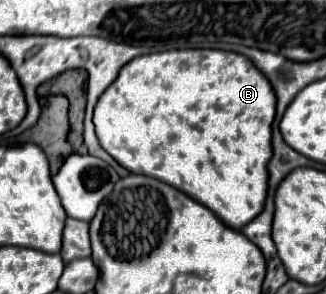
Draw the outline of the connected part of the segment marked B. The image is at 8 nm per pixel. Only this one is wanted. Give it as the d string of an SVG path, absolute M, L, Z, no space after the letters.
M193 48L167 50L167 52L137 56L127 66L123 66L117 80L101 94L101 98L95 106L93 124L95 124L95 132L97 132L97 138L99 138L99 144L103 146L103 150L109 152L123 168L127 168L129 172L135 172L135 174L153 176L161 182L167 182L167 184L175 186L177 190L187 192L191 198L195 198L197 202L207 206L211 212L215 212L227 226L231 226L235 230L241 230L247 222L251 222L257 214L261 214L261 210L265 206L267 188L269 188L269 184L267 184L269 182L267 164L273 156L271 124L273 124L273 118L275 118L275 104L277 104L277 98L275 98L271 82L267 82L265 74L247 56L237 54L237 52L227 52L227 50L193 50Z

